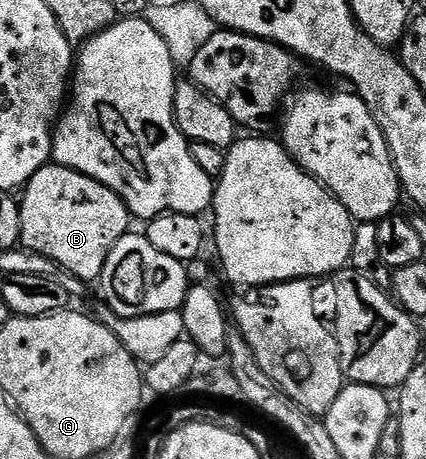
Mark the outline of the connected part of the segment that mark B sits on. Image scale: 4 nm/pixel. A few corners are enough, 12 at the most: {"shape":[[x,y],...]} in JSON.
{"shape":[[45,165],[23,186],[21,240],[86,283],[130,232],[111,187]]}

